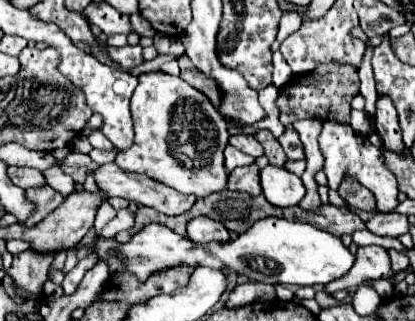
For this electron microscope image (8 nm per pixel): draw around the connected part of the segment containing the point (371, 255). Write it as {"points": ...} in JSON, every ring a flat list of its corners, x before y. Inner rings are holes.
{"points":[[360,246,356,250,356,266,352,268,352,274,348,278,342,278,340,282,332,282,332,286,324,286,328,294,340,290,342,286,350,284,362,284,366,280,378,280,378,278,392,278,394,272,390,268,390,256,380,246]]}

